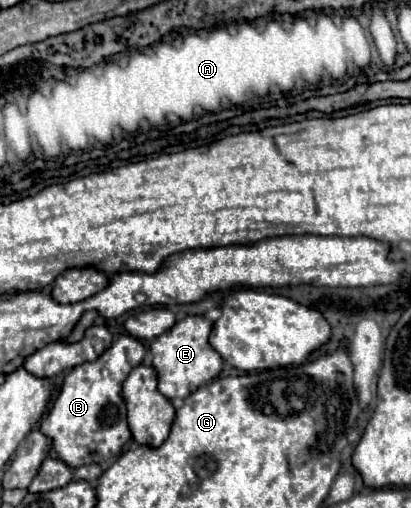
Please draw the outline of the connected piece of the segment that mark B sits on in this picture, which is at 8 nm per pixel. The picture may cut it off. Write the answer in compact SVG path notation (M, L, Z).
M120 335L112 343L112 347L106 349L96 361L82 363L64 377L60 395L44 417L40 431L52 439L56 455L68 467L76 469L88 463L106 465L132 439L126 423L122 381L134 367L142 365L144 355L146 347L138 339L130 335Z

